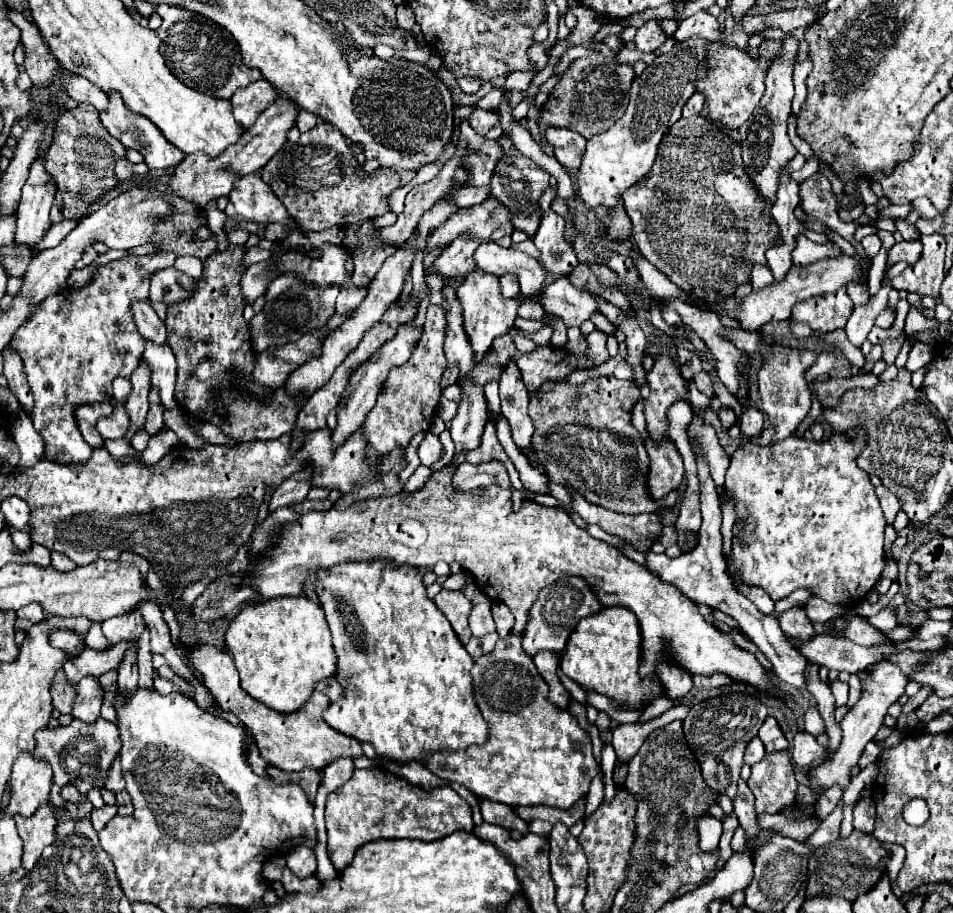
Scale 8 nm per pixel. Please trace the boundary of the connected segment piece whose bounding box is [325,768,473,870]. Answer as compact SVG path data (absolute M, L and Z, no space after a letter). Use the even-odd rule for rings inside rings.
M383 768L355 770L341 788L331 792L327 796L325 822L329 836L329 858L337 870L343 870L353 858L355 850L371 840L409 838L433 842L457 830L473 830L471 806L455 790L447 786L425 790Z

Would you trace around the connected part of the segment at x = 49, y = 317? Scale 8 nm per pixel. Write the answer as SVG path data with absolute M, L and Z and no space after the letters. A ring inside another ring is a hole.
M157 252L151 256L125 256L121 260L113 260L105 266L99 266L89 285L75 291L69 291L67 288L49 296L37 308L37 314L33 314L33 318L25 326L21 326L21 330L17 330L17 334L13 336L13 342L9 346L21 356L27 374L27 384L35 396L35 408L31 420L35 424L35 430L45 440L43 460L76 464L85 462L85 458L89 458L91 450L77 428L75 410L83 404L111 402L113 400L111 382L117 376L129 378L133 370L139 366L145 338L139 334L135 326L131 306L133 302L149 300L151 276L157 270L173 266L173 262L175 256L171 252Z

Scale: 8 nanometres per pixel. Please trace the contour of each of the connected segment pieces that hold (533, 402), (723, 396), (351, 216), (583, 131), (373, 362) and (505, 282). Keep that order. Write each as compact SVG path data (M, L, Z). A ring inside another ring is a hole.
M595 330L587 336L587 356L585 358L577 358L575 354L567 352L565 348L555 348L555 346L543 346L543 348L535 348L529 354L521 354L515 346L509 334L503 334L501 338L495 338L493 346L489 348L489 354L485 354L485 358L477 364L477 370L473 370L473 376L477 378L479 384L487 384L493 380L499 380L503 368L509 362L515 362L517 368L523 374L523 382L531 394L529 400L529 416L533 420L535 432L531 438L531 448L533 454L537 458L537 464L543 466L547 478L551 482L557 482L561 486L569 486L575 492L583 494L583 498L591 504L621 512L621 514L643 514L643 512L653 512L653 510L663 510L669 508L677 502L679 492L671 492L665 500L661 502L653 502L653 498L649 498L647 490L645 490L645 470L649 470L649 456L645 452L645 446L641 440L637 440L635 444L619 440L617 434L609 432L609 430L595 430L589 424L631 424L631 408L633 402L639 398L639 390L633 386L633 382L629 380L617 380L615 376L599 376L599 378L591 378L579 386L567 386L567 376L575 370L593 370L601 364L605 364L609 360L609 352L607 352L607 334L601 330ZM545 382L555 382L553 390L543 392L541 386Z
M713 377L711 380L715 396L719 398L723 405L733 408L736 411L737 419L739 419L742 414L742 408L740 408L738 400L727 391L718 377Z
M321 122L313 130L301 134L297 144L287 142L283 146L265 164L263 180L297 224L307 230L327 230L331 226L347 226L387 212L385 198L399 186L399 174L392 168L383 167L371 173L363 174L363 171L347 148L345 136L329 122Z
M597 52L577 58L551 90L549 100L541 108L537 124L543 128L549 128L549 126L569 128L589 140L595 134L611 128L615 120L619 120L625 114L633 78L635 78L633 64L621 64Z
M413 324L401 326L399 332L395 334L395 338L389 340L387 344L383 344L383 348L381 348L379 352L375 352L375 354L353 374L353 378L351 378L351 382L349 382L349 392L347 392L347 396L345 396L345 402L337 406L337 428L331 430L333 450L337 450L353 432L357 432L357 430L363 426L369 410L373 408L373 404L375 404L375 400L377 400L379 388L381 388L381 384L385 382L385 378L387 378L387 372L389 372L393 366L401 366L403 362L409 360L411 348L419 342L419 338L421 338L421 330L417 330Z
M505 274L499 278L499 284L501 284L501 298L505 298L505 300L517 298L517 294L519 294L517 278L509 278L509 274Z

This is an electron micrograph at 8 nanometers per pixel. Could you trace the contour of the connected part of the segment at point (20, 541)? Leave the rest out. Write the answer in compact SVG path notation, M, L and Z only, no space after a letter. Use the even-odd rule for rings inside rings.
M15 530L12 531L12 538L15 539L15 542L13 542L13 544L20 550L26 553L30 551L33 543L28 533L21 530Z

